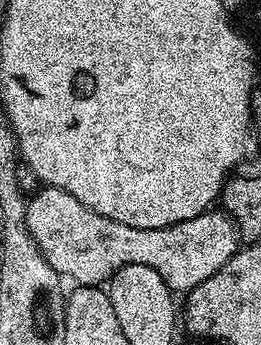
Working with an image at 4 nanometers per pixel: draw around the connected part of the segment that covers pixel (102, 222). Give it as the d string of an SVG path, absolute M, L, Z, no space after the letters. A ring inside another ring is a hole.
M57 187L39 188L36 196L28 199L28 208L24 218L24 226L28 228L29 239L39 239L36 250L56 270L57 276L69 275L73 284L82 287L94 287L109 282L116 271L128 265L146 265L154 269L162 277L173 293L193 291L206 277L214 277L230 257L234 257L242 246L240 231L236 228L236 220L220 209L209 209L198 217L190 217L190 221L175 223L162 229L134 229L130 225L122 225L118 221L110 221L110 217L102 217L102 213L94 213L94 209L86 209L78 201L78 197L70 197Z

